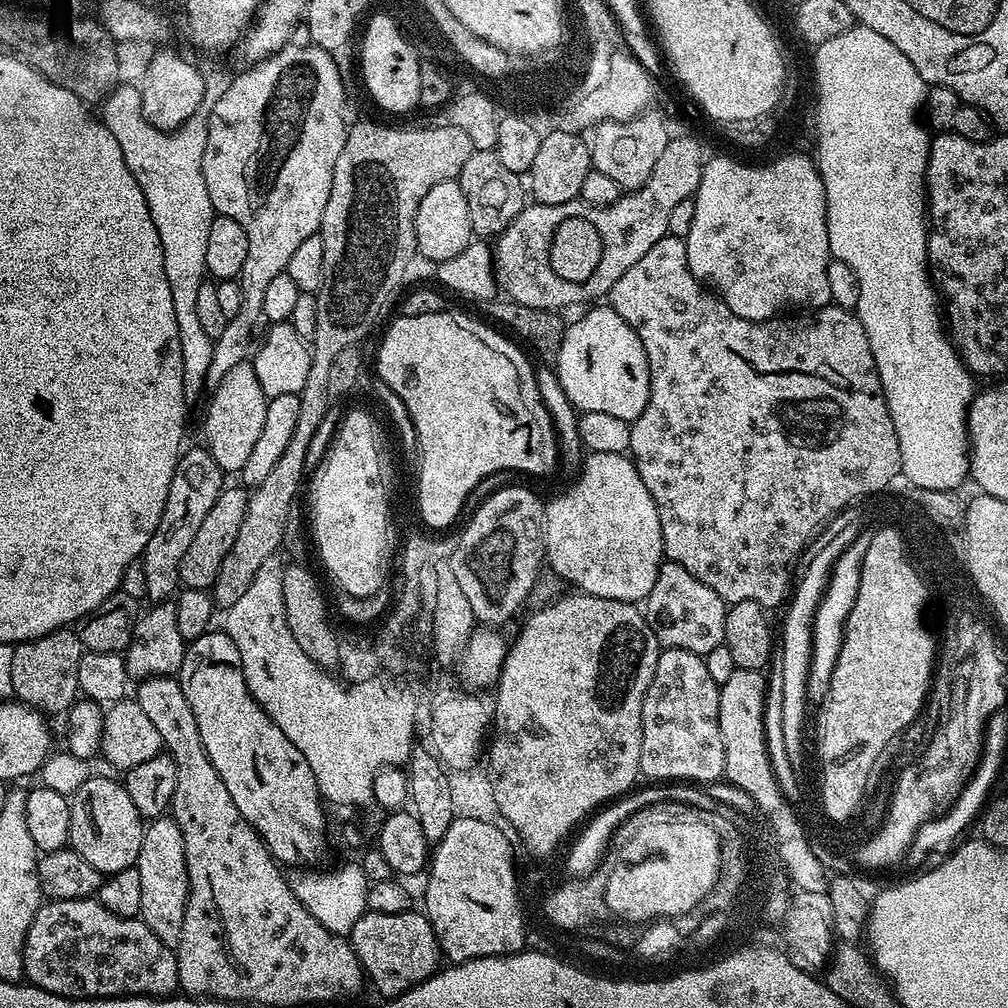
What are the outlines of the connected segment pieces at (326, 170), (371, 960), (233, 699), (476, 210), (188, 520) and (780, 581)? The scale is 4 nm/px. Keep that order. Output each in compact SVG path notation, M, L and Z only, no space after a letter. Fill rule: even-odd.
M296 43L285 44L273 56L255 61L249 72L231 78L225 92L216 104L211 105L215 111L215 116L210 116L212 137L202 166L207 177L206 194L210 194L213 213L227 212L231 218L240 220L248 243L246 262L242 262L238 277L242 286L242 306L212 346L210 370L204 379L205 385L212 390L219 386L226 374L230 374L230 370L234 370L234 366L249 359L252 335L264 320L262 301L266 299L266 285L278 278L278 274L288 271L290 258L301 242L319 233L322 210L326 210L326 198L330 198L334 162L338 162L338 154L342 154L346 135L344 80L336 65L337 57L317 44Z
M409 910L407 912L403 912L402 914L378 914L377 912L367 911L364 913L362 918L358 918L358 922L354 922L354 926L352 927L350 933L350 939L352 941L352 949L354 950L354 954L358 958L360 965L364 967L364 975L366 977L367 983L369 985L373 984L373 986L381 992L381 997L384 998L401 996L406 990L410 990L414 986L418 986L422 982L426 982L430 977L432 977L432 975L434 975L434 973L438 971L442 964L442 953L440 951L440 943L438 942L438 938L430 926L428 917L425 916L423 911L420 910L416 910L416 912L415 910Z
M209 630L191 641L184 649L184 661L178 679L182 694L186 694L186 702L190 702L190 710L194 710L202 746L214 770L218 770L218 778L226 782L226 790L230 790L230 798L234 798L234 806L238 806L242 818L254 826L270 854L281 865L315 865L312 863L323 854L328 844L328 820L324 817L326 804L316 785L314 770L310 770L306 758L302 758L302 750L298 750L298 746L294 746L294 742L290 742L290 738L286 738L286 734L274 726L274 722L265 714L264 707L250 694L238 646L234 646L228 633Z
M474 150L470 158L466 158L466 166L462 166L458 179L462 194L466 194L466 206L470 209L470 226L477 237L499 236L510 226L510 222L514 222L514 218L518 218L518 214L526 206L526 188L521 177L505 166L494 150Z
M207 447L192 448L183 453L170 482L170 494L166 494L166 506L162 518L146 542L142 563L146 570L146 590L144 596L152 602L164 602L177 595L181 587L180 571L182 558L186 558L186 549L194 542L198 526L202 526L210 506L218 502L218 494L226 487L226 473L214 462Z
M670 235L654 242L654 246L650 246L650 250L646 250L646 254L642 254L642 258L638 258L638 262L634 262L634 266L630 266L630 270L626 270L626 274L622 274L622 278L618 278L618 282L614 282L610 293L610 306L632 327L634 334L638 334L638 338L642 342L642 350L646 350L646 362L650 366L650 398L646 402L646 410L642 410L642 414L638 414L638 418L631 421L628 452L632 461L636 463L636 469L642 482L646 482L646 490L650 490L650 498L654 498L654 506L658 506L658 518L662 522L662 542L664 543L665 557L671 563L690 570L690 574L694 574L694 578L698 578L698 582L706 582L706 586L710 586L710 590L714 590L714 594L718 594L718 598L722 598L724 603L729 606L738 602L758 602L765 610L773 610L772 608L778 607L781 603L780 608L793 587L794 574L792 576L792 571L795 570L800 555L807 550L808 543L816 542L827 525L840 512L851 509L856 504L854 503L855 500L864 500L867 496L874 495L875 492L881 491L883 493L887 489L890 478L902 471L900 443L898 442L898 434L894 430L894 418L890 418L890 410L886 406L882 382L878 378L878 366L874 362L874 354L870 350L870 338L866 338L866 330L862 330L862 322L857 318L855 311L835 306L817 308L811 314L796 314L791 318L773 318L761 321L738 318L738 314L734 314L734 310L730 310L730 306L726 306L715 292L705 288L696 279L696 275L689 270L687 243L681 237Z

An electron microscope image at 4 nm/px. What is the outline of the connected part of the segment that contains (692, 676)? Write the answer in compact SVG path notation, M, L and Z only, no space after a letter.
M677 648L663 649L658 658L658 666L654 666L654 678L650 682L650 686L646 690L646 698L642 702L642 754L640 755L640 776L646 778L649 776L649 781L652 782L702 782L700 780L720 780L724 775L724 763L726 762L726 750L724 749L724 743L722 742L722 730L720 729L720 723L718 722L718 702L720 701L720 685L714 682L714 678L710 678L709 672L706 671L706 662L704 657L694 654L693 652L687 652L686 650L678 650Z

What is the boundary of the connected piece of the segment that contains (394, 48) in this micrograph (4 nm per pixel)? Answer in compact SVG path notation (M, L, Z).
M395 15L372 16L368 25L363 25L362 36L364 41L360 44L360 72L364 75L364 88L372 95L372 100L380 108L388 112L408 112L412 107L420 104L419 88L419 60L407 37L401 31L401 27Z

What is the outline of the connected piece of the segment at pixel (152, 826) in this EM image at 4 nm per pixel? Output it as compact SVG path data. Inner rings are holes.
M171 815L153 819L144 829L142 850L138 850L135 865L142 882L142 906L139 919L144 921L167 948L175 949L182 934L182 918L188 901L188 871L182 842L182 830L178 830Z

